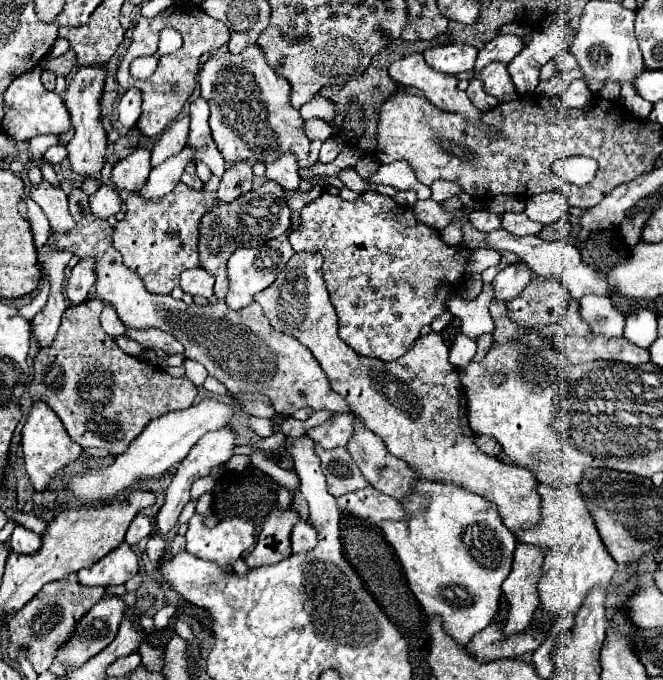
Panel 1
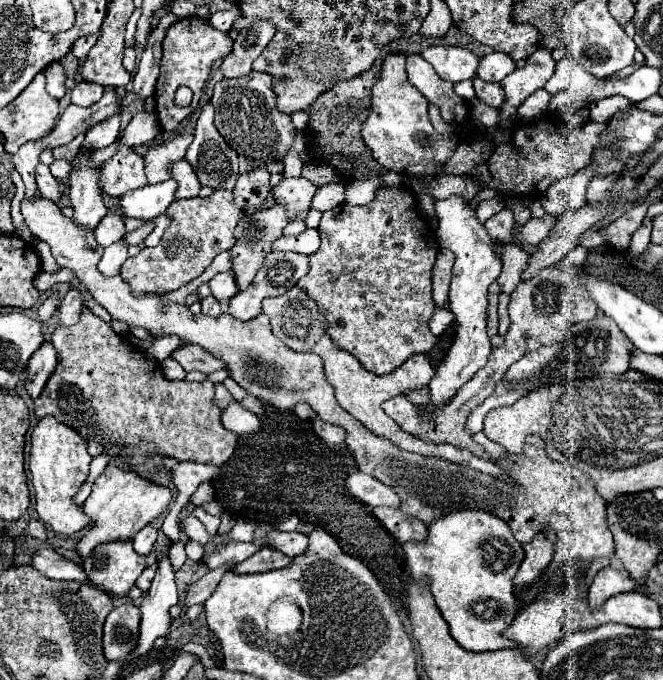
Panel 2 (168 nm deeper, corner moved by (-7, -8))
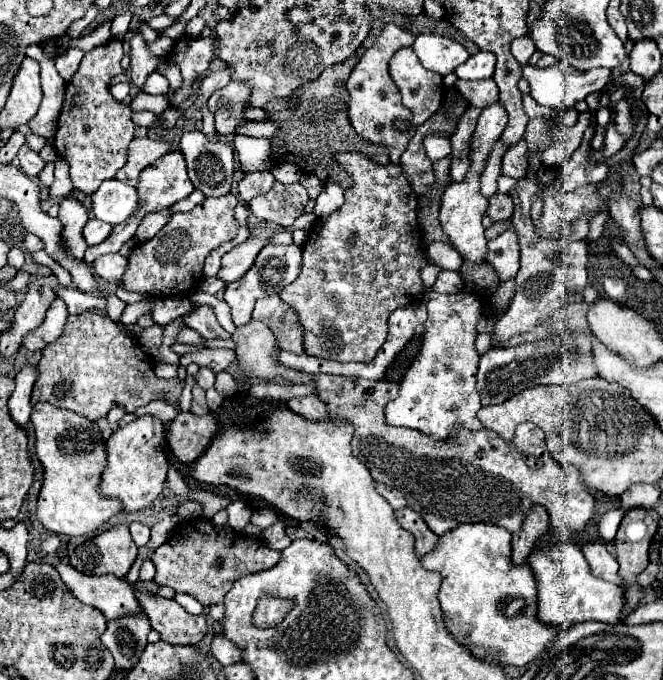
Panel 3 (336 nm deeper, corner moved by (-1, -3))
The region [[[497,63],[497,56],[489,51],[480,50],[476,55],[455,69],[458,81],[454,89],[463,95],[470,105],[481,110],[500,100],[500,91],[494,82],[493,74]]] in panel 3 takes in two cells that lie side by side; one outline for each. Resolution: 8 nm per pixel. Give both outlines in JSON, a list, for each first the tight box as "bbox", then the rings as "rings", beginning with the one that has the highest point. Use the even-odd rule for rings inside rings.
[{"bbox":[455,50,497,81],"rings":[[[480,50],[476,55],[469,56],[469,59],[455,69],[458,79],[475,81],[492,79],[497,63],[497,56],[489,51]]]},{"bbox":[454,78,500,110],"rings":[[[493,78],[475,81],[458,79],[454,89],[457,90],[457,94],[463,95],[470,105],[481,110],[500,100],[500,91]]]}]

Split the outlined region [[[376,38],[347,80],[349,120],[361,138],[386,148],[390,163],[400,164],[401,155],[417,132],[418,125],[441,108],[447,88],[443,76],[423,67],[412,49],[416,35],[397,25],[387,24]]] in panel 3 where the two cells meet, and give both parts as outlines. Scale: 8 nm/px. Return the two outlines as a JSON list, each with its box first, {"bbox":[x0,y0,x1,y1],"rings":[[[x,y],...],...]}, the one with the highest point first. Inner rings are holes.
[{"bbox":[347,24,418,164],"rings":[[[387,24],[376,37],[374,45],[365,51],[364,58],[353,68],[353,72],[347,80],[349,90],[349,120],[361,138],[382,148],[389,153],[389,161],[400,164],[401,155],[407,149],[410,140],[415,135],[418,125],[413,121],[413,112],[405,108],[401,91],[395,85],[389,74],[389,63],[397,51],[403,47],[412,47],[416,35],[404,31],[399,26]]]},{"bbox":[389,47,447,125],"rings":[[[403,47],[393,55],[389,63],[389,74],[399,88],[405,108],[413,112],[413,121],[422,125],[429,117],[441,108],[446,97],[447,88],[443,84],[443,76],[423,67],[412,47]]]}]

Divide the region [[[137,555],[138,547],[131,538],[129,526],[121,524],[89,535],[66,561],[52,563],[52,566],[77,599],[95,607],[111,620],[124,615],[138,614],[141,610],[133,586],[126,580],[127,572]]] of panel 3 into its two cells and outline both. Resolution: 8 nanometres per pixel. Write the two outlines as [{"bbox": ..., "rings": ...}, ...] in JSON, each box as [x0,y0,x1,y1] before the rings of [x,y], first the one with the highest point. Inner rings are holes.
[{"bbox":[67,524,138,579],"rings":[[[121,524],[89,535],[68,556],[67,562],[86,575],[111,574],[123,579],[137,555],[138,547],[131,538],[129,526]]]},{"bbox":[52,560,140,620],"rings":[[[67,560],[52,566],[77,599],[101,611],[108,620],[140,612],[133,586],[126,578],[118,579],[111,574],[86,575]]]}]

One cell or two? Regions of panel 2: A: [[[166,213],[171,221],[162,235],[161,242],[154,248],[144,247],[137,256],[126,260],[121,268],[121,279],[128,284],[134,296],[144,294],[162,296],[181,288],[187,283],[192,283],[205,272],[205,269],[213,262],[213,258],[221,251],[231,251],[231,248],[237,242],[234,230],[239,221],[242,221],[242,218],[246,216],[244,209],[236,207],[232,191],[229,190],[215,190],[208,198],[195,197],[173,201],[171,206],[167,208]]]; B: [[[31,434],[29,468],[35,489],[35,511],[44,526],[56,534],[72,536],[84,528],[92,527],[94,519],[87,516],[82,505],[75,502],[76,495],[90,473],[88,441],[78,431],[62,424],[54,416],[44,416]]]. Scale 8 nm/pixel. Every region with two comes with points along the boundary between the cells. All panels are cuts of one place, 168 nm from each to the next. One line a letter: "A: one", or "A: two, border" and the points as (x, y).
A: one
B: one

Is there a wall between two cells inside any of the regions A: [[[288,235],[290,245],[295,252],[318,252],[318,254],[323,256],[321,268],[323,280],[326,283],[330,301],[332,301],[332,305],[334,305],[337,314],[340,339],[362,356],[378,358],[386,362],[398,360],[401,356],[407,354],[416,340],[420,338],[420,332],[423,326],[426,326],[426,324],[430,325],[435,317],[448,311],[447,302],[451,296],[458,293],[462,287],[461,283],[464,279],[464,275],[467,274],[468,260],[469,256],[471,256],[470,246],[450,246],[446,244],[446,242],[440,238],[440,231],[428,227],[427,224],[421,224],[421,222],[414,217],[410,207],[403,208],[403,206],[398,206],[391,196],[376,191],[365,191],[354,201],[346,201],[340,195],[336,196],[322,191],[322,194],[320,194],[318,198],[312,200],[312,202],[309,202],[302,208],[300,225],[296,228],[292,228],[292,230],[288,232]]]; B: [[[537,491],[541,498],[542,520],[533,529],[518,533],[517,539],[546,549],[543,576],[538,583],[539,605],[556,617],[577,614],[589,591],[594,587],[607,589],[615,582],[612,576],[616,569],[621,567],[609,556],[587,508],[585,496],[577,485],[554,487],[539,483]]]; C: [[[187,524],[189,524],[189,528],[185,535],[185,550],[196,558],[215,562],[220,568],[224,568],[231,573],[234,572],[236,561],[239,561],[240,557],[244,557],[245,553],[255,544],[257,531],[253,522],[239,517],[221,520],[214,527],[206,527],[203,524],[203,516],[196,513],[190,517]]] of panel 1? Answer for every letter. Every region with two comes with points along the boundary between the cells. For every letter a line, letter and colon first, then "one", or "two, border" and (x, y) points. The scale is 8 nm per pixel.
A: one
B: one
C: one

